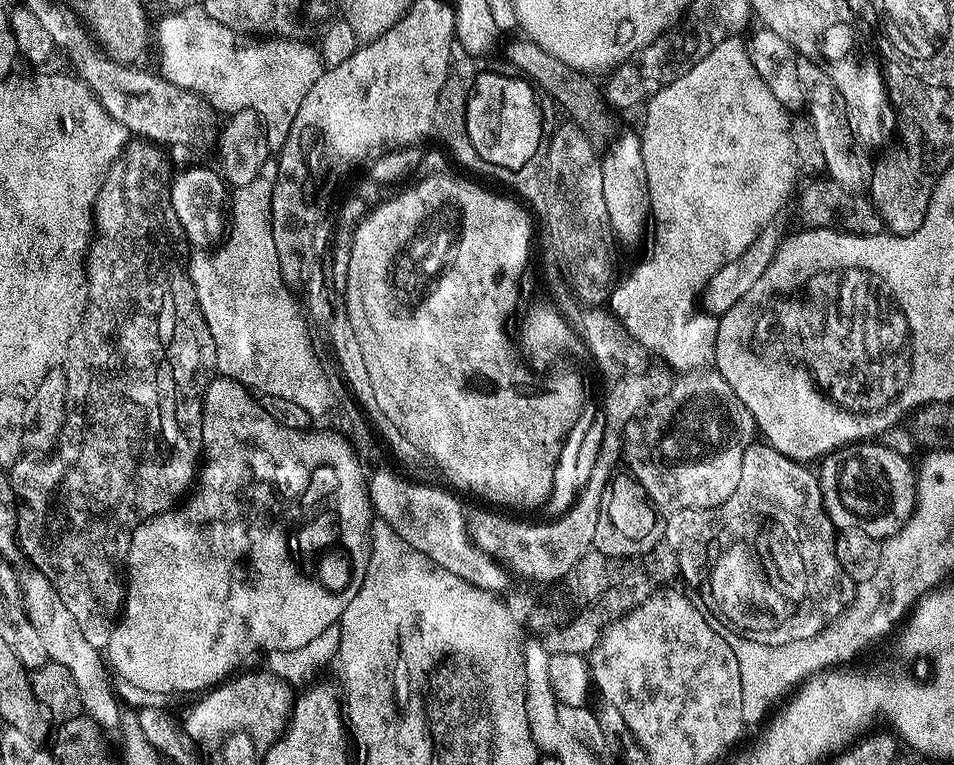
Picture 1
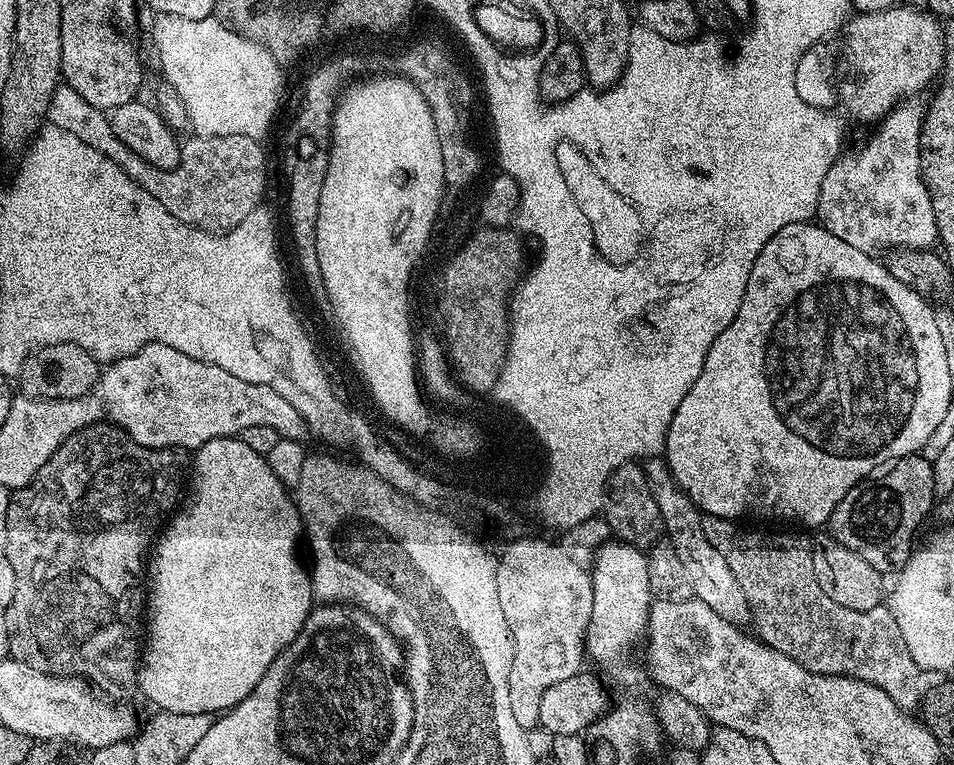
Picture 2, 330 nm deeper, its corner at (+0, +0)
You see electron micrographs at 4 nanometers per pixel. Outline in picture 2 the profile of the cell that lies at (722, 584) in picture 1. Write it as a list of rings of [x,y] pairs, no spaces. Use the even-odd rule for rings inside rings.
[[[713,519],[710,524],[712,531],[711,537],[713,546],[719,550],[722,554],[722,558],[726,558],[726,566],[730,566],[730,570],[742,590],[742,594],[748,599],[751,619],[753,621],[756,619],[755,635],[774,650],[786,654],[786,658],[794,658],[794,662],[798,662],[806,670],[818,673],[819,676],[852,676],[856,680],[878,686],[883,692],[890,694],[890,698],[894,698],[894,702],[899,708],[905,710],[919,709],[922,699],[922,687],[920,688],[922,673],[919,666],[914,662],[914,658],[910,658],[910,650],[906,646],[906,638],[902,638],[902,630],[898,630],[898,622],[894,622],[894,614],[892,611],[890,611],[887,606],[879,606],[873,609],[872,612],[850,612],[845,611],[842,605],[836,605],[832,602],[830,598],[822,592],[818,580],[815,577],[812,546],[808,536],[791,536],[788,532],[747,532],[746,529],[739,528],[740,526],[741,525],[736,522]]]

